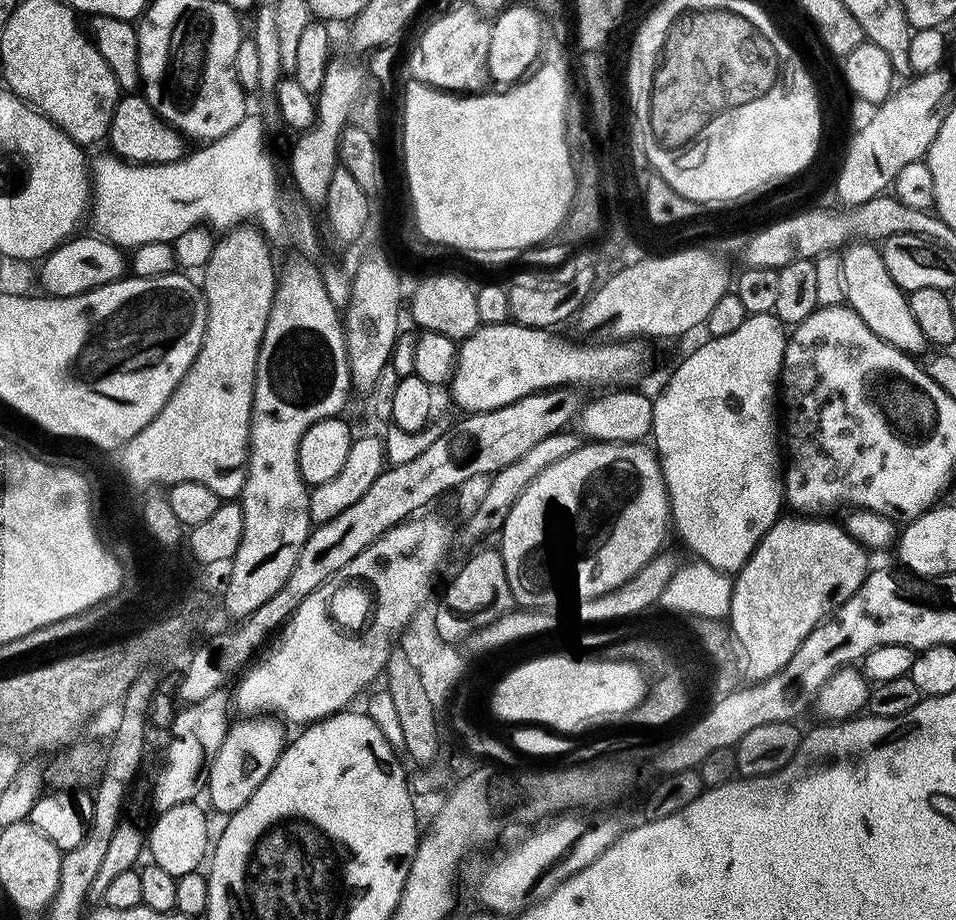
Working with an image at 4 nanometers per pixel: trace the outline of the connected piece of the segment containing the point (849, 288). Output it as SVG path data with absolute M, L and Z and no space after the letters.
M853 242L847 245L840 256L840 265L847 307L856 311L858 318L862 318L862 322L882 338L882 342L909 354L917 354L929 347L918 322L914 322L914 314L910 314L910 302L904 289L890 278L883 251L875 243Z

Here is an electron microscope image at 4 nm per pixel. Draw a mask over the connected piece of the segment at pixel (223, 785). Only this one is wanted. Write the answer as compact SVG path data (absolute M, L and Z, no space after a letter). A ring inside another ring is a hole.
M257 714L251 718L240 718L237 724L235 721L229 727L228 733L222 738L222 746L218 746L212 764L208 767L206 797L212 803L213 813L231 814L250 802L254 790L266 782L266 774L274 770L278 758L285 750L283 726L279 719L271 715Z

